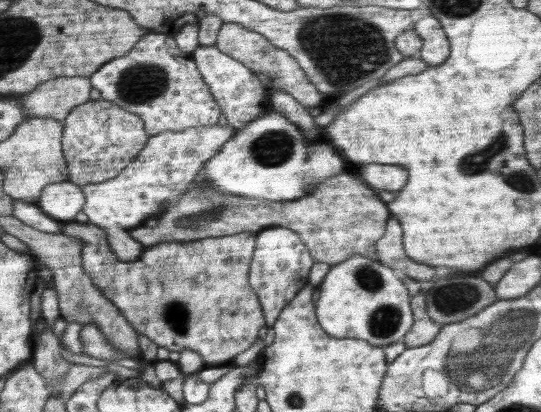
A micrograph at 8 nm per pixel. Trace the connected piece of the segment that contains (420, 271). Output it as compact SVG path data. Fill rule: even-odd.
M390 217L387 220L386 233L374 245L378 253L377 261L390 267L400 276L423 281L432 279L435 273L433 266L413 261L403 253L401 235L403 235L401 224L397 223L394 217Z

